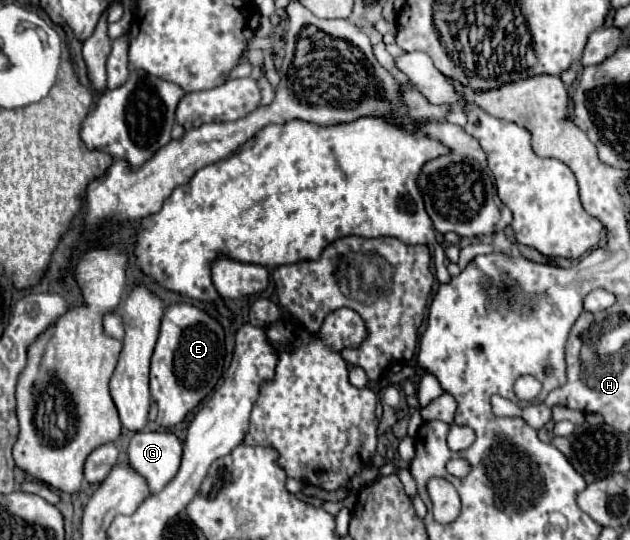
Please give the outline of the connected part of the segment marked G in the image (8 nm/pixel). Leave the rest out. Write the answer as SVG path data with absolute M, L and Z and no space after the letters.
M141 431L131 437L127 453L131 469L147 481L151 495L155 495L179 471L181 441L171 431Z

